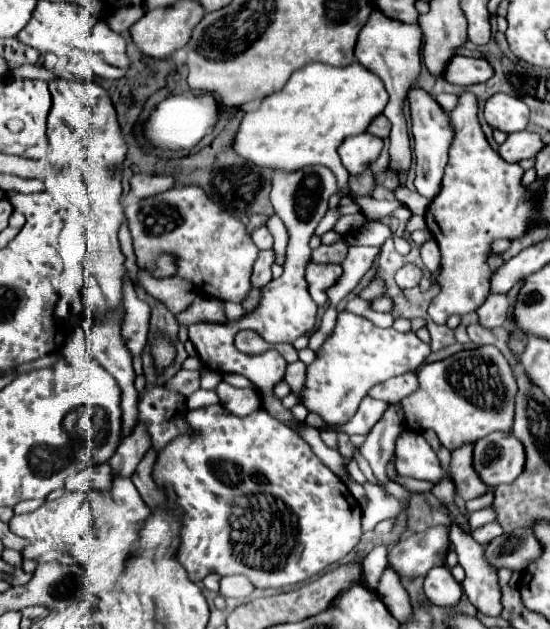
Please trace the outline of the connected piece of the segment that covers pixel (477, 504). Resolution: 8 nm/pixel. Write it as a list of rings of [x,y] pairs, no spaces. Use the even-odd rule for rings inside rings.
[[[489,489],[489,491],[487,491],[483,497],[477,497],[477,499],[467,501],[467,511],[471,513],[471,511],[485,509],[485,507],[489,507],[489,505],[491,505],[491,501],[493,501],[493,489]]]

